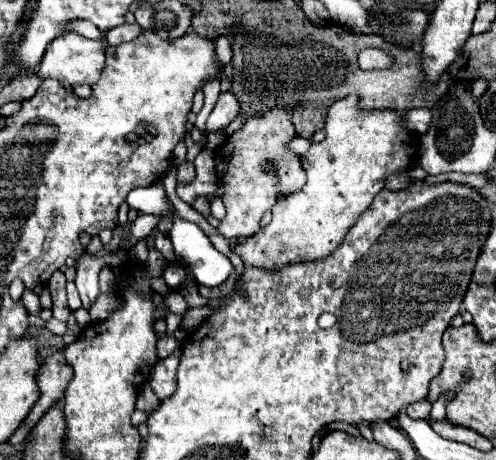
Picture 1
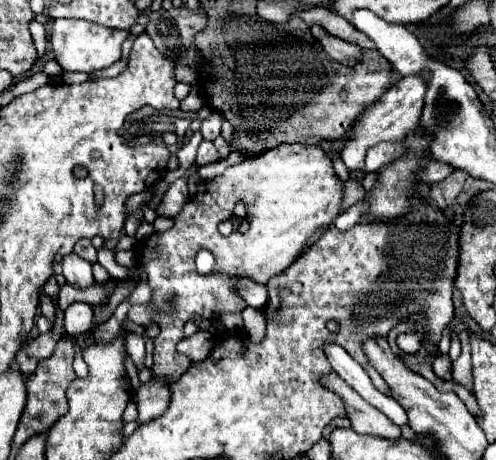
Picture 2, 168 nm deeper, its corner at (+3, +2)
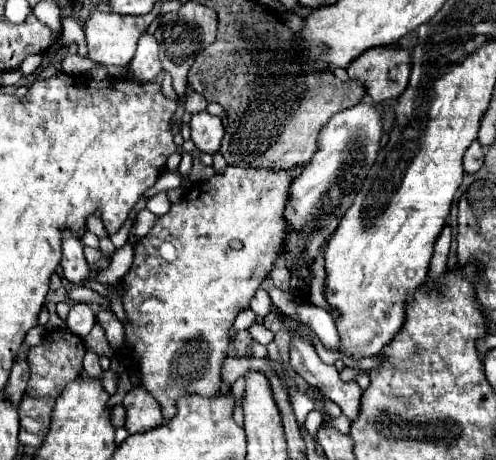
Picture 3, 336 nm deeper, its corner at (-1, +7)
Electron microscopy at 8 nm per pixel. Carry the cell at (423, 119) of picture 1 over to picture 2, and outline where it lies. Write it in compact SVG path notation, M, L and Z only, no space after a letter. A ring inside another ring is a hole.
M406 76L400 78L386 94L382 94L376 102L366 106L358 120L352 124L352 130L348 134L346 146L340 152L340 158L348 172L358 172L364 168L364 158L366 152L378 144L378 142L402 142L410 130L414 130L420 124L422 116L422 106L424 106L424 94L426 94L426 84L418 76Z

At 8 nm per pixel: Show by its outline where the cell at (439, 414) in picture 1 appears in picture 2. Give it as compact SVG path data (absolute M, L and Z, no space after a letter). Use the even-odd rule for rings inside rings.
M464 332L464 342L462 342L462 354L460 358L454 362L454 370L452 370L452 378L458 380L467 390L473 389L472 365L471 365L471 351L468 338L470 334Z

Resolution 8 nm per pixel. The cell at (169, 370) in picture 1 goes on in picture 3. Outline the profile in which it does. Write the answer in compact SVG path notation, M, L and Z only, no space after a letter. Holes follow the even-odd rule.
M134 387L126 393L122 405L128 411L126 417L126 429L134 435L134 433L142 433L150 427L158 427L164 417L162 417L162 407L158 405L158 401L154 401L154 397L150 397L150 393L146 393L146 389L142 387Z

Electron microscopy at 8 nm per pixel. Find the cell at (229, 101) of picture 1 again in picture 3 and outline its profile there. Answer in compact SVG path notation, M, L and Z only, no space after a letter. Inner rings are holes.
M200 111L192 115L190 127L192 127L192 141L200 151L216 153L220 149L220 141L224 135L220 117L210 115L208 111Z

